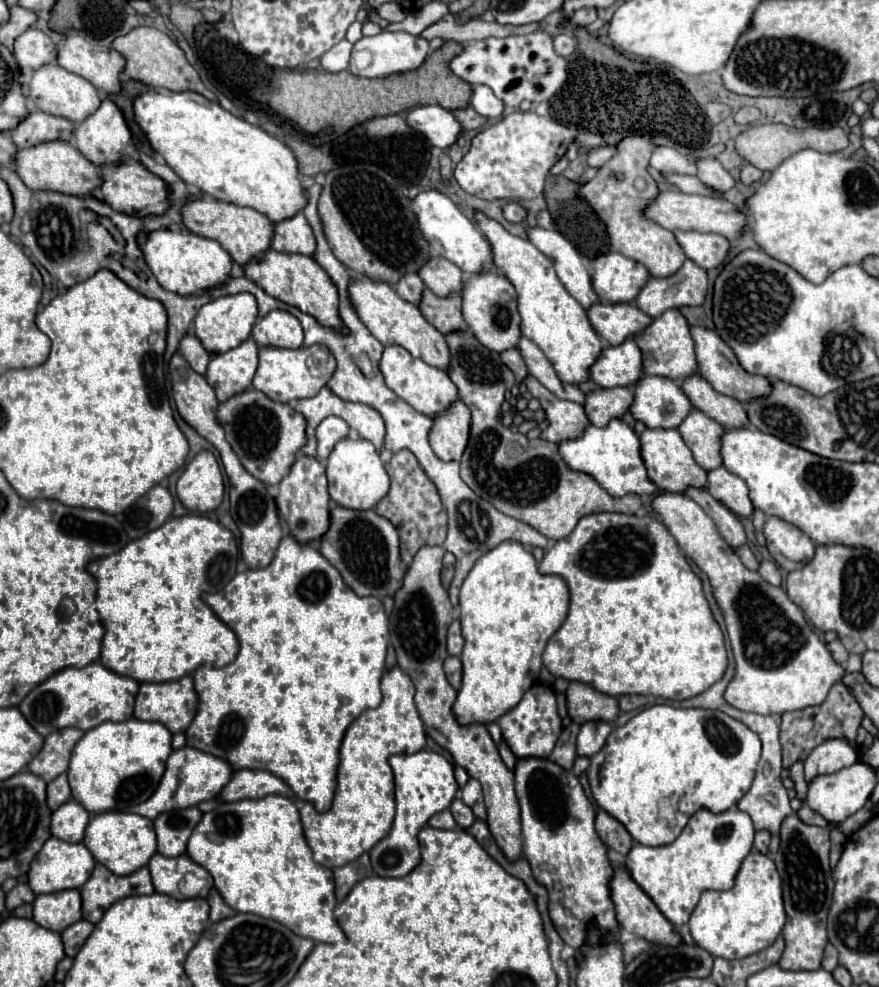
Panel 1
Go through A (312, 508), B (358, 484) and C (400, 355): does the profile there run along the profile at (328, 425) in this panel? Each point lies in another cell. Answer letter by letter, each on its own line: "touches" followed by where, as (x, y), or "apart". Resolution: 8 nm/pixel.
A: touches (320, 461)
B: touches (333, 448)
C: apart

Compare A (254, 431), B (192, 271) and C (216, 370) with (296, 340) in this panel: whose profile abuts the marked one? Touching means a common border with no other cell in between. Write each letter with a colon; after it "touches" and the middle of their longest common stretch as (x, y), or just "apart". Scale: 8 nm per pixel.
A: apart
B: apart
C: touches (255, 341)

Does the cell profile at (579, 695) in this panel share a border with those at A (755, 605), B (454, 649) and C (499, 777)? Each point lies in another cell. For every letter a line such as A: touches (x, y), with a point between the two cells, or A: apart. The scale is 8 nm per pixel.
A: apart
B: apart
C: apart

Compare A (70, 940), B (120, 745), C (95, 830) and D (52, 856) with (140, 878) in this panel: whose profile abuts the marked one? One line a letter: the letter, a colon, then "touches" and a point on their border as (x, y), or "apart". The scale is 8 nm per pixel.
A: touches (89, 921)
B: apart
C: touches (116, 873)
D: touches (89, 876)

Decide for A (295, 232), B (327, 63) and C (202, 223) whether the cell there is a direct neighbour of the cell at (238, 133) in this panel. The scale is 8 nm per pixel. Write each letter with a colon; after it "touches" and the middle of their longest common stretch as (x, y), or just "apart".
A: touches (287, 217)
B: apart
C: touches (240, 205)

